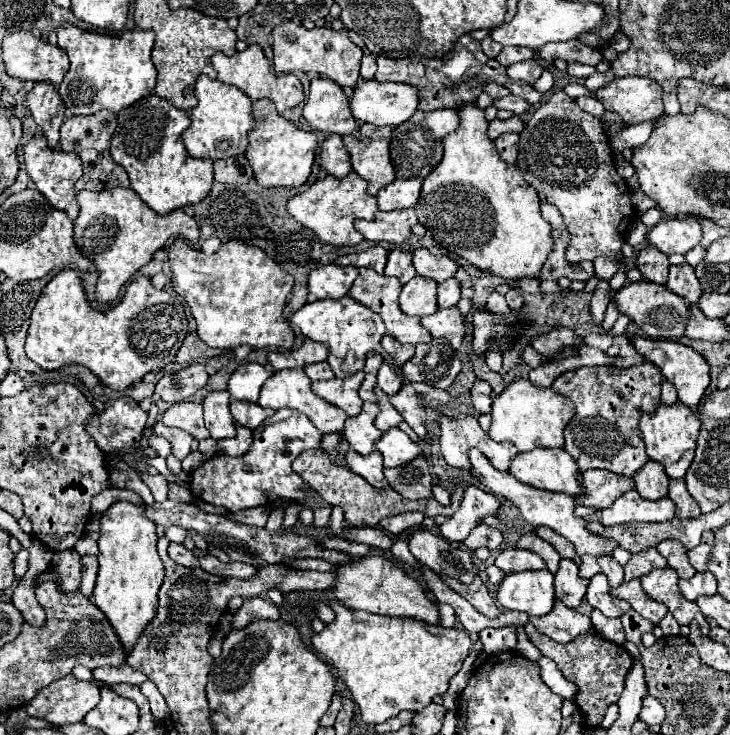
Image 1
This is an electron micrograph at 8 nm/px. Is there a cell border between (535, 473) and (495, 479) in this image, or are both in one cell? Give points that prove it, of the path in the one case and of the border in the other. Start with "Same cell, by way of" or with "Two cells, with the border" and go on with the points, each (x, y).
Two cells, with the border (509, 471), (517, 480), (529, 486), (570, 494), (574, 497)

